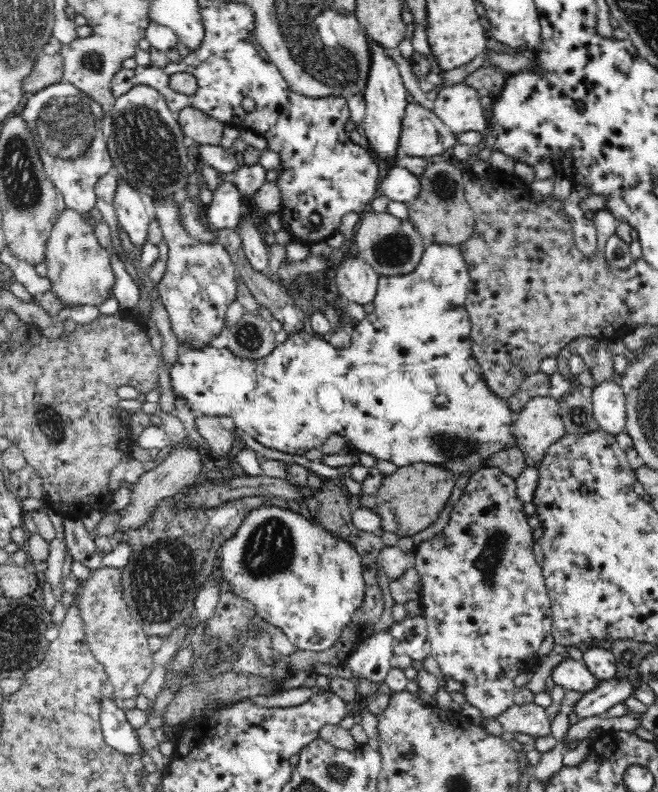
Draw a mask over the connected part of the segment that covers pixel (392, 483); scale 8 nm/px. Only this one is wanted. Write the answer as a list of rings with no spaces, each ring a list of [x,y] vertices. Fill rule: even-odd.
[[[414,462],[408,466],[398,466],[392,474],[382,475],[382,484],[376,492],[376,510],[380,515],[380,526],[399,537],[412,536],[433,524],[442,508],[448,504],[448,497],[454,488],[455,473],[439,464]],[[398,500],[400,504],[392,506],[390,502]]]

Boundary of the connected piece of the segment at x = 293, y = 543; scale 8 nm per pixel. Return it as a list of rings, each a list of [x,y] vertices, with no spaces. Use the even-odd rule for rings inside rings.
[[[262,505],[261,507],[257,507],[250,511],[240,523],[234,536],[229,538],[224,544],[220,544],[220,546],[222,546],[220,553],[221,562],[218,562],[218,566],[220,567],[220,570],[222,570],[222,584],[224,584],[225,588],[236,594],[236,596],[240,596],[240,598],[252,603],[254,612],[258,613],[259,616],[262,616],[269,624],[280,628],[287,636],[288,640],[300,650],[314,651],[314,653],[317,653],[332,648],[332,645],[335,645],[337,640],[342,636],[343,630],[347,627],[347,624],[355,619],[355,615],[358,613],[358,610],[365,599],[363,566],[358,551],[341,536],[333,534],[333,531],[329,531],[327,528],[325,529],[305,514],[294,513],[290,509],[282,509],[276,505],[270,507]],[[312,636],[318,636],[320,642],[312,644],[312,642],[310,642]]]

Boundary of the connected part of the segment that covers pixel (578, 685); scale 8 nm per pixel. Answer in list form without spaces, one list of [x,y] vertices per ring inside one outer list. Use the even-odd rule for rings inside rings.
[[[566,658],[556,665],[552,669],[551,675],[558,686],[581,693],[590,692],[600,684],[599,678],[588,670],[586,664],[570,658]]]

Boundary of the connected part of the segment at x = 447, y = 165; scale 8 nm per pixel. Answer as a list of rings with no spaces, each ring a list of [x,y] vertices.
[[[438,160],[430,163],[419,177],[420,194],[407,203],[409,218],[416,230],[436,244],[459,245],[468,240],[475,227],[475,212],[470,208],[465,196],[465,171],[454,161]]]

